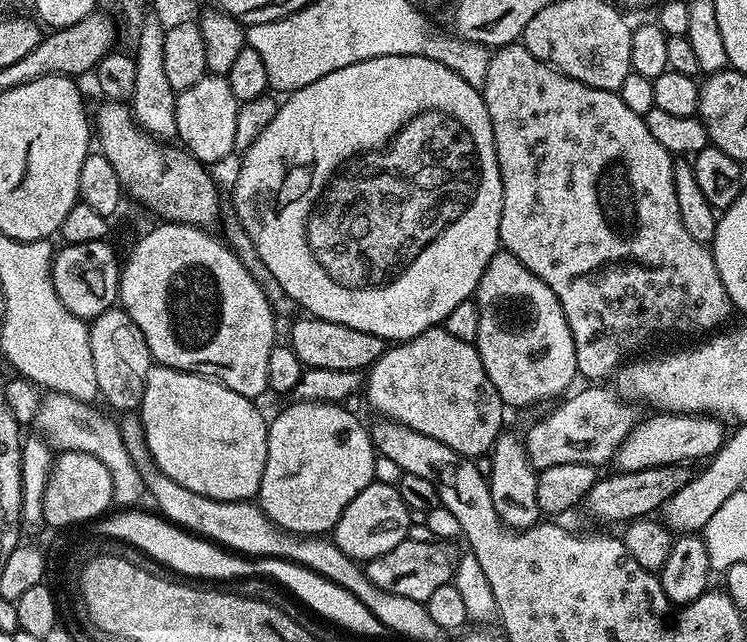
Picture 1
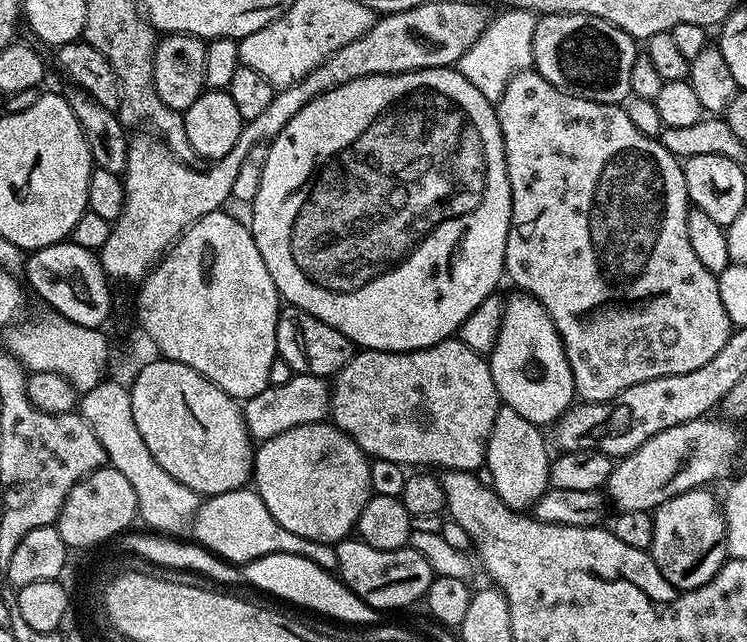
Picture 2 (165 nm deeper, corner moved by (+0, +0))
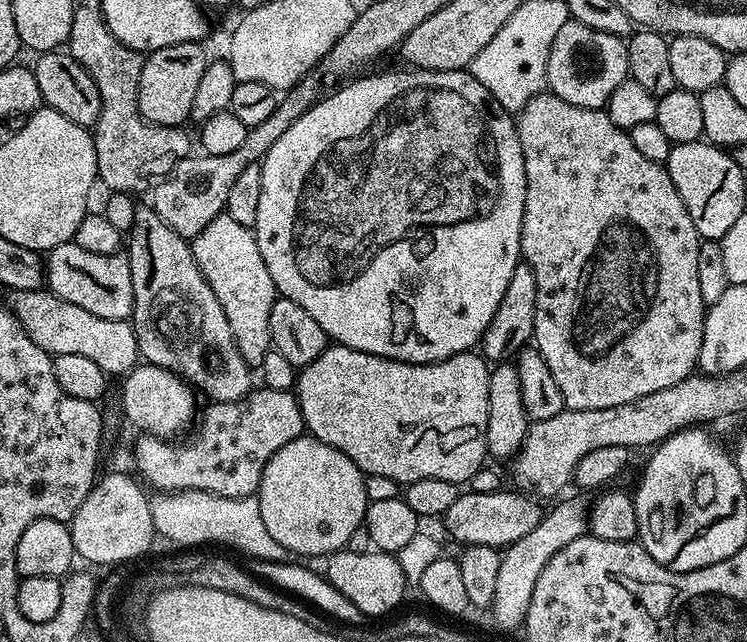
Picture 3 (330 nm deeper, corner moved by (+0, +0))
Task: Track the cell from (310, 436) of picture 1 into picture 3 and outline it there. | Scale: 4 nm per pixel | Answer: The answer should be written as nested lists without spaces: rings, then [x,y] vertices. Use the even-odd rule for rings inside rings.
[[[311,434],[294,438],[294,442],[286,442],[286,446],[274,450],[274,454],[266,458],[266,466],[262,466],[258,491],[262,518],[276,540],[289,549],[302,552],[300,554],[331,554],[339,548],[347,548],[355,541],[352,539],[356,535],[360,536],[365,531],[372,504],[367,485],[368,475],[369,472],[357,460],[350,458],[346,450],[322,438]]]

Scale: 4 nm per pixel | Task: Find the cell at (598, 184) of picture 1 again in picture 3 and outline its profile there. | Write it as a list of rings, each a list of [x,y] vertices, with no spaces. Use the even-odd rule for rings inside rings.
[[[542,87],[527,95],[523,99],[520,108],[515,109],[516,133],[518,134],[518,146],[522,146],[522,158],[524,159],[524,213],[522,214],[522,226],[520,227],[520,258],[523,267],[527,268],[534,278],[534,314],[536,315],[535,335],[544,343],[546,350],[554,364],[554,370],[558,372],[558,378],[562,380],[562,386],[566,390],[566,398],[569,405],[574,408],[601,408],[602,406],[618,406],[622,402],[630,402],[630,398],[638,398],[638,394],[650,394],[650,390],[662,390],[666,386],[674,386],[674,382],[682,382],[701,371],[706,338],[708,337],[708,316],[712,313],[712,303],[702,286],[702,242],[704,236],[700,231],[698,222],[694,218],[694,210],[686,202],[682,194],[682,186],[678,186],[678,178],[674,178],[671,159],[646,154],[642,146],[634,138],[631,127],[618,118],[611,108],[595,108],[594,106],[582,106],[578,102],[570,102],[562,98],[562,94],[555,92],[553,88]]]

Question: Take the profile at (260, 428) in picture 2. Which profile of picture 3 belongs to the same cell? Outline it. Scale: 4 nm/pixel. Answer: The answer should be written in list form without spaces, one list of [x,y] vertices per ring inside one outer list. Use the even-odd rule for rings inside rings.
[[[257,386],[253,392],[248,390],[241,391],[239,396],[233,396],[223,400],[218,400],[212,403],[204,412],[201,411],[196,422],[198,426],[196,432],[186,441],[162,439],[158,436],[147,434],[139,435],[140,437],[134,446],[134,460],[138,468],[137,473],[150,482],[157,491],[171,492],[175,490],[204,490],[212,494],[218,494],[230,498],[243,498],[245,496],[255,495],[259,491],[260,475],[262,474],[262,466],[266,466],[266,458],[270,458],[270,454],[274,454],[274,450],[278,450],[282,446],[286,446],[286,442],[294,442],[294,438],[305,435],[309,431],[308,415],[306,414],[306,406],[304,405],[303,395],[295,387],[291,388],[265,388]]]

